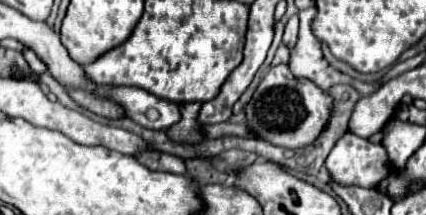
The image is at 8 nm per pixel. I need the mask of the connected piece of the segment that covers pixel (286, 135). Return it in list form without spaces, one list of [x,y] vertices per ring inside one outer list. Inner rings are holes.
[[[278,64],[268,70],[246,106],[246,122],[252,134],[280,148],[306,148],[326,128],[332,116],[332,96],[316,84],[292,76],[288,64]]]

